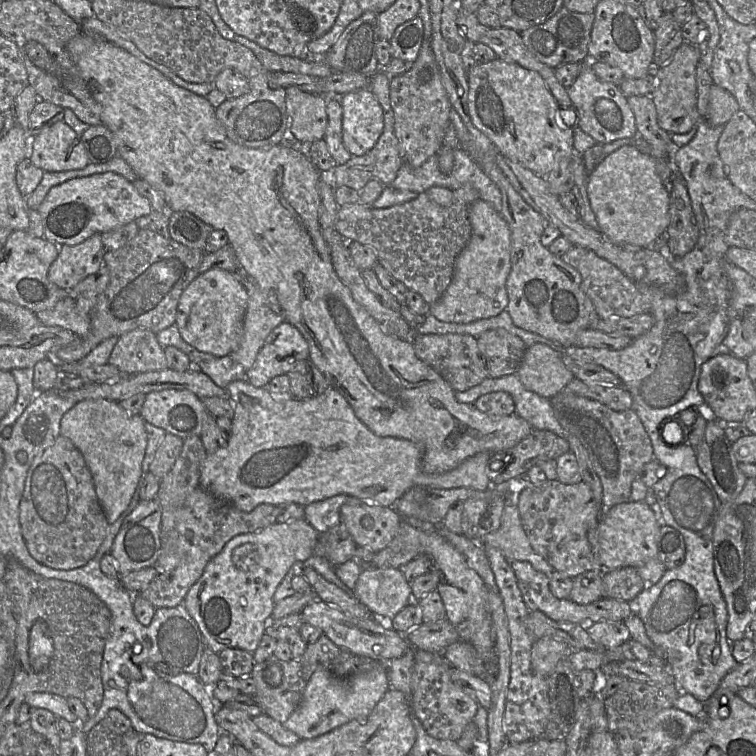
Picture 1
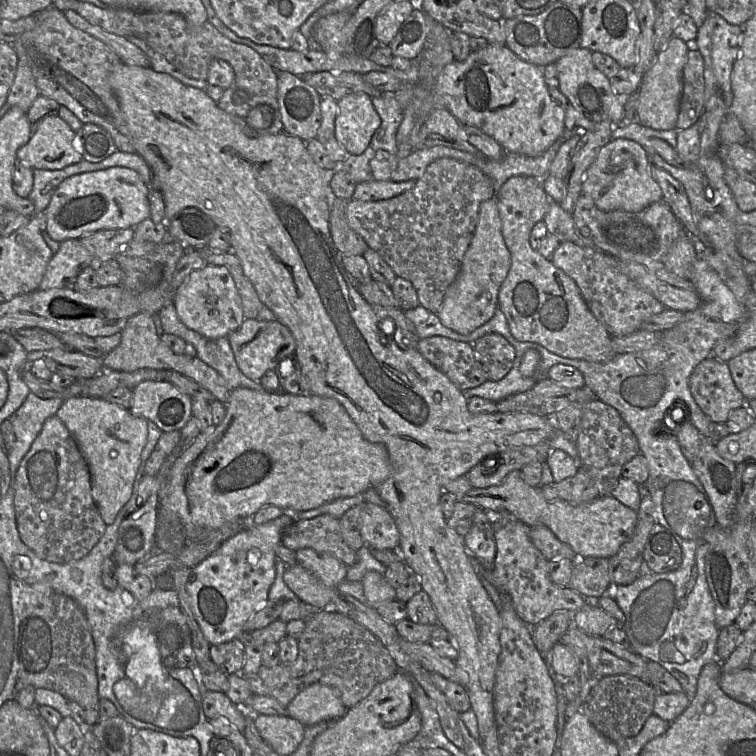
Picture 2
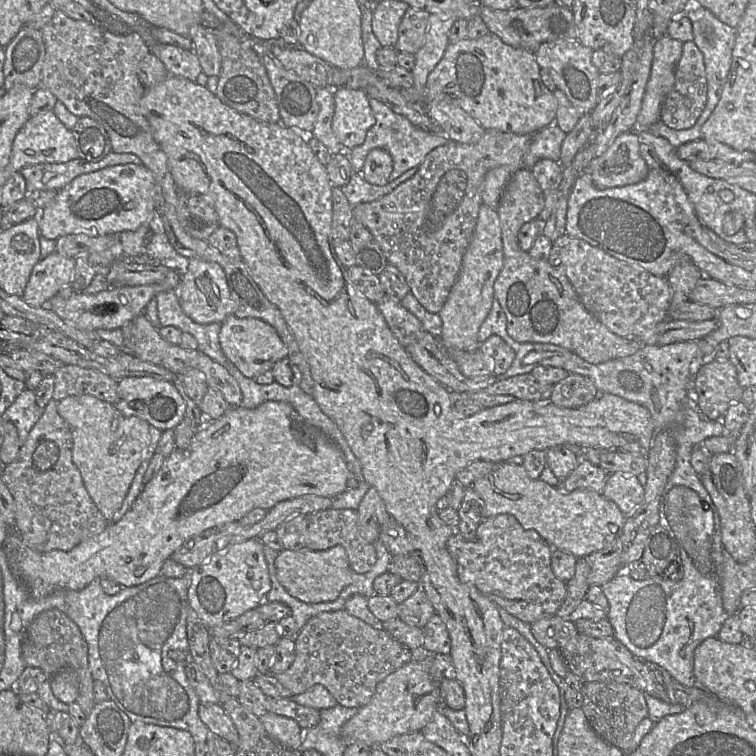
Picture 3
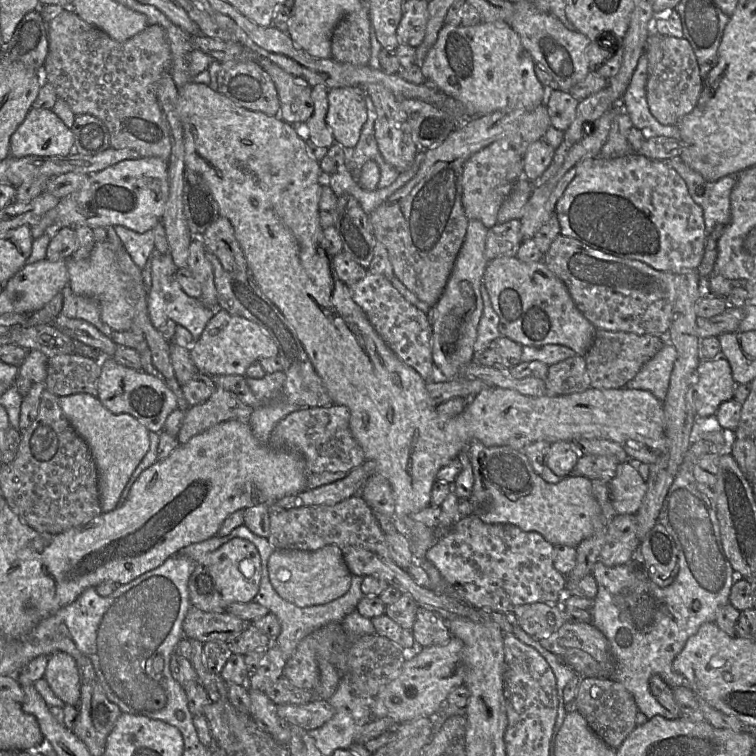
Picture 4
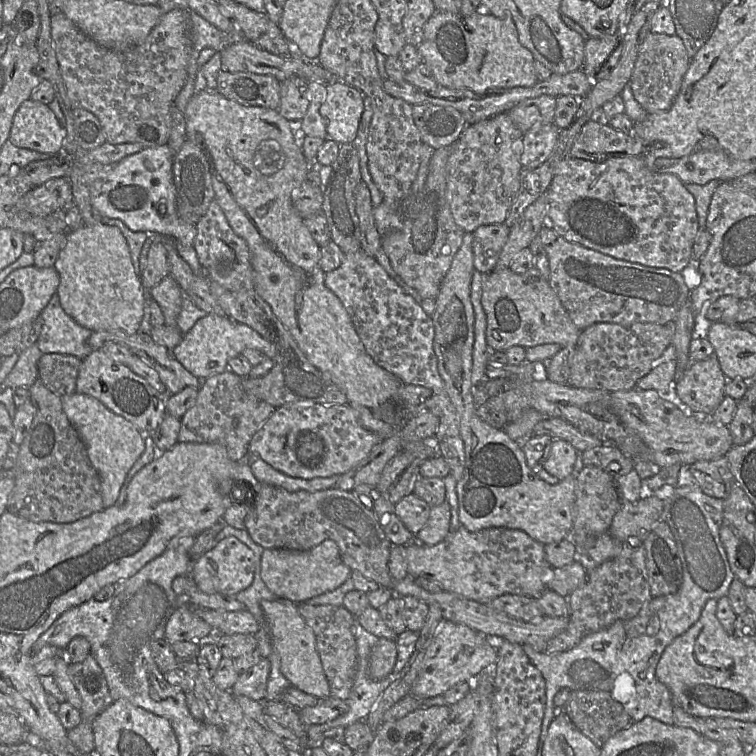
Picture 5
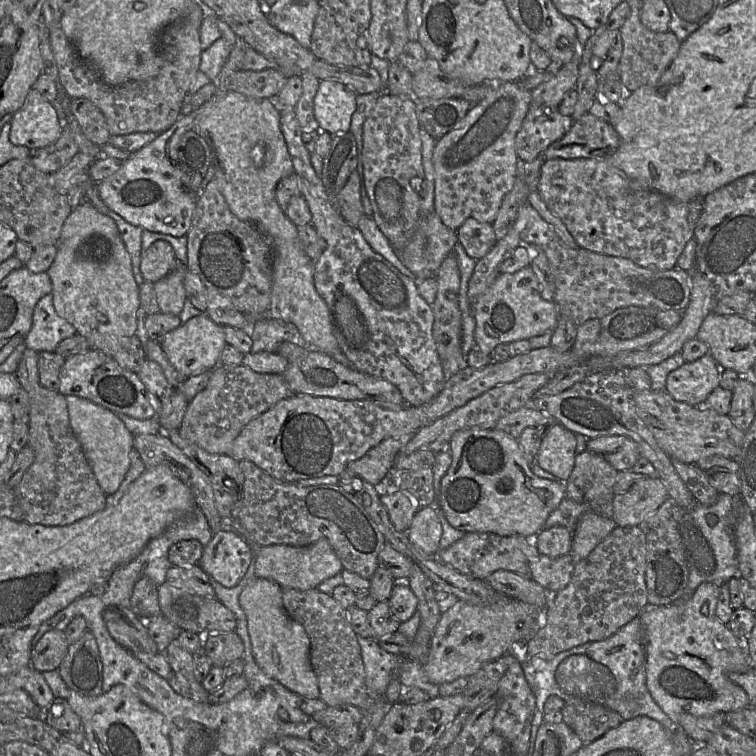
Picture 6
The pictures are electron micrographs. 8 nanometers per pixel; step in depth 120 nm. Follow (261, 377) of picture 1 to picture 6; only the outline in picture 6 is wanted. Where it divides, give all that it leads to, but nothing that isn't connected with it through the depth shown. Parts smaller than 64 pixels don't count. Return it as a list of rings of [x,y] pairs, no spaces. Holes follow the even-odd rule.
[[[206,314],[192,317],[168,332],[160,342],[168,360],[183,377],[213,370],[220,364],[219,358],[226,344],[223,326],[213,322]]]

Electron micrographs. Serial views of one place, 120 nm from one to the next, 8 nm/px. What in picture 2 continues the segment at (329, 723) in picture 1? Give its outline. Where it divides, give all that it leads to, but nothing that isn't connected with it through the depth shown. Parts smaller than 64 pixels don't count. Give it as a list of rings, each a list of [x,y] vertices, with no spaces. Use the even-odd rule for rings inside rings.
[[[313,683],[299,692],[287,706],[287,716],[306,726],[322,721],[336,721],[347,712],[334,688]]]

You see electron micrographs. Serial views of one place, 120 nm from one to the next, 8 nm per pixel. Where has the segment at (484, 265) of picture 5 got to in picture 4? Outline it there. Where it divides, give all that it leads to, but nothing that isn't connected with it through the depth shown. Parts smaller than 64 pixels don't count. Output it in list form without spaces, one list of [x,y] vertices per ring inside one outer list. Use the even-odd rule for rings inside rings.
[[[513,219],[502,224],[496,224],[488,230],[485,243],[485,257],[488,262],[498,257],[516,257],[523,242],[521,222]]]

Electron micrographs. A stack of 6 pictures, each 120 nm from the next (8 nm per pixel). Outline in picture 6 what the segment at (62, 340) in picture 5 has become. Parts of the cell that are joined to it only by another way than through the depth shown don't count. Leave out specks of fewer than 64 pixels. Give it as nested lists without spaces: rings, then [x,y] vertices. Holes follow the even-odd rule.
[[[50,293],[43,296],[35,305],[32,325],[23,344],[36,352],[55,352],[63,339],[76,334],[75,327],[55,311],[53,296]]]

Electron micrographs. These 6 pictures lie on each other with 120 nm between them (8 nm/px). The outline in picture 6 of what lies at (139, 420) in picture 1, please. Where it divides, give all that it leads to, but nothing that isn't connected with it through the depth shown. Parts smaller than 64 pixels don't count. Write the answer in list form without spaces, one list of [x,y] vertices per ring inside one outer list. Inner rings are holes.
[[[66,395],[65,400],[71,428],[85,458],[102,491],[106,495],[111,495],[119,488],[129,467],[134,435],[111,410],[75,395]]]

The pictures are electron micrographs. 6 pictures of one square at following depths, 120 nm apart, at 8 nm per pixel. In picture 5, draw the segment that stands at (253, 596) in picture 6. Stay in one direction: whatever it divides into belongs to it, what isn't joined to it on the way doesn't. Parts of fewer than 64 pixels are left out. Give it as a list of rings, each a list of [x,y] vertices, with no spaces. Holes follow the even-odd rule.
[[[277,598],[264,600],[260,606],[270,629],[272,647],[280,658],[282,674],[299,690],[319,700],[329,698],[330,686],[317,651],[314,632],[298,612],[297,604],[284,598]]]

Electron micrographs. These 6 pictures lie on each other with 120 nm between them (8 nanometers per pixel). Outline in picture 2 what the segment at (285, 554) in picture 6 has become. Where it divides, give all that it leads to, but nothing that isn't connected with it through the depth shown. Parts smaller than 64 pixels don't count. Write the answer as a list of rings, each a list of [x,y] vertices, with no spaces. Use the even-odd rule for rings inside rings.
[[[310,548],[297,550],[296,560],[297,563],[287,567],[284,572],[283,579],[286,585],[302,602],[318,609],[324,608],[331,603],[339,584],[346,580],[349,567],[331,554]]]

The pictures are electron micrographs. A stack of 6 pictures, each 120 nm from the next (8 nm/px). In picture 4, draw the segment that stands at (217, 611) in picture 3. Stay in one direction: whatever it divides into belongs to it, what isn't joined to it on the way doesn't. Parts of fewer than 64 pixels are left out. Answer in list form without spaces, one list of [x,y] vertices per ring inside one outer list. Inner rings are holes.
[[[233,538],[197,561],[188,583],[190,603],[205,612],[224,613],[232,603],[253,601],[261,575],[261,558],[255,545],[247,539]]]

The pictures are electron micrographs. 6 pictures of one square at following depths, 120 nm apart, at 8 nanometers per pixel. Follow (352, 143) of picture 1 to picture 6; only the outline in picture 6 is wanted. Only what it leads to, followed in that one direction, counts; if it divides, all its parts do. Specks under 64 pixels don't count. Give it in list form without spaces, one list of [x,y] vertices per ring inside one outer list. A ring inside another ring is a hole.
[[[320,80],[314,97],[314,115],[320,131],[331,135],[350,131],[352,115],[357,108],[357,93],[335,80]]]

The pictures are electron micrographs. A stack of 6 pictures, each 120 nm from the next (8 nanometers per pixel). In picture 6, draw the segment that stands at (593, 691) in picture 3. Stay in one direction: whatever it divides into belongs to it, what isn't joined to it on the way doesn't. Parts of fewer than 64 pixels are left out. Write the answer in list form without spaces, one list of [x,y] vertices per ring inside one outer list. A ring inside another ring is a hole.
[[[565,702],[561,711],[563,721],[584,744],[595,741],[624,721],[614,710],[591,702]]]

